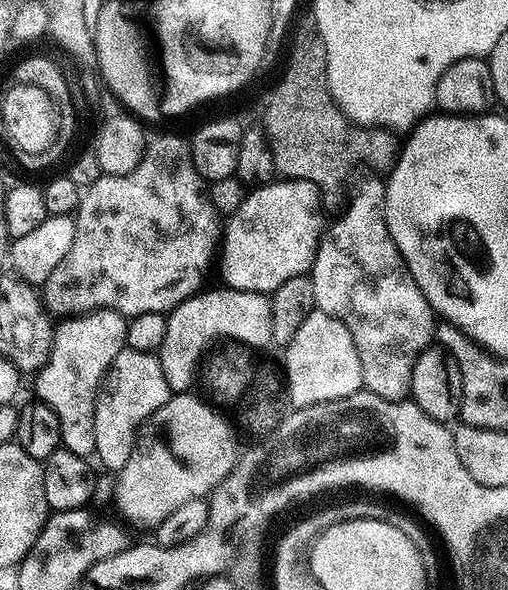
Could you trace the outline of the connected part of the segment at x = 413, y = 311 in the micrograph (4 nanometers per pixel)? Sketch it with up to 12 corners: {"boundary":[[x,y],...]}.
{"boundary":[[370,176],[326,228],[320,312],[351,331],[363,386],[410,396],[435,314]]}

